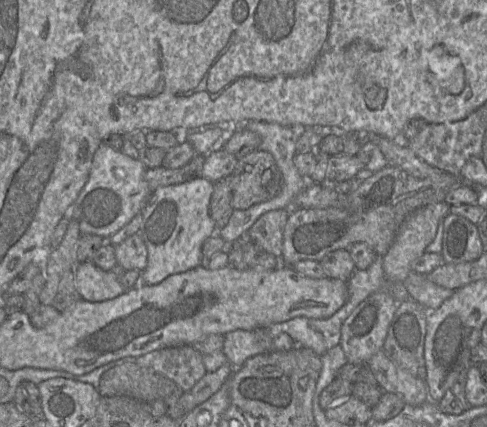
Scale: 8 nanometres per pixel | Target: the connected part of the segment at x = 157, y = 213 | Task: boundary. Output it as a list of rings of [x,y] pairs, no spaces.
[[[203,177],[152,191],[142,209],[142,222],[138,231],[148,252],[147,266],[141,272],[141,283],[155,285],[173,274],[201,265],[202,245],[218,231],[210,215],[213,192],[214,183]]]

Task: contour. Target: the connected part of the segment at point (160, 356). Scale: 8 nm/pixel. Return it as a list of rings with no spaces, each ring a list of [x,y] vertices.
[[[192,345],[155,350],[136,358],[135,363],[172,380],[181,392],[187,392],[207,373],[203,354]]]

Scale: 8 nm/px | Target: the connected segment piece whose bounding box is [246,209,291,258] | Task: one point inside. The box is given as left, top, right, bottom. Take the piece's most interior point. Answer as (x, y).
(267, 232)

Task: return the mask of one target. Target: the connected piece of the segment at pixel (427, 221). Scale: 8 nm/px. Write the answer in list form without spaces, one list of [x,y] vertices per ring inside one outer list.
[[[443,202],[420,207],[409,214],[401,224],[398,233],[387,253],[382,257],[385,277],[391,282],[404,282],[412,273],[411,265],[434,240],[438,224],[449,213],[450,205]]]

